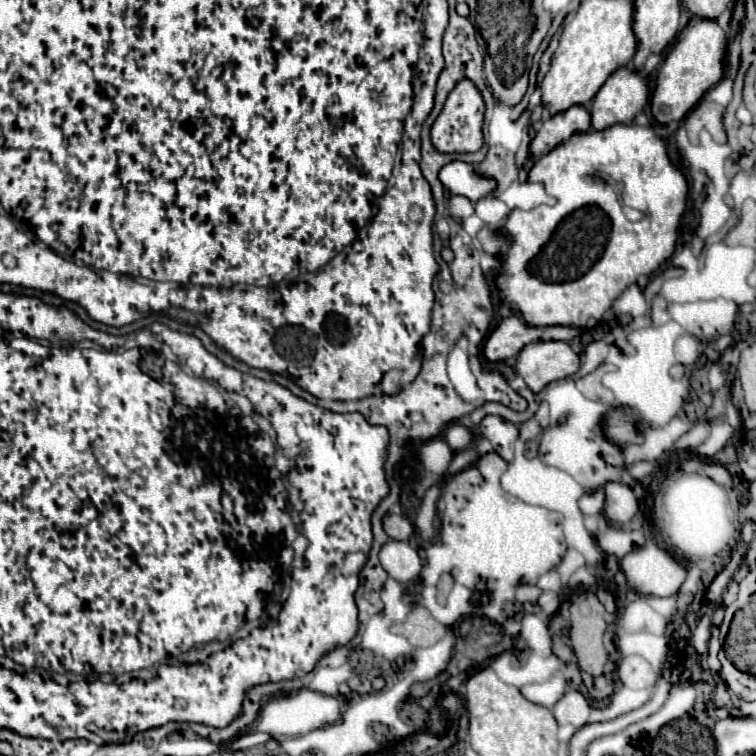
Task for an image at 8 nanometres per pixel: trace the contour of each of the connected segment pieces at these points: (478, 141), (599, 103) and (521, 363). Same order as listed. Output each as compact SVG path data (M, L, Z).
M461 79L451 95L447 95L447 101L443 105L443 111L435 119L431 127L431 141L437 151L441 153L469 153L469 151L479 151L483 145L483 113L485 113L485 103L483 97L479 95L479 89L471 79Z
M631 67L615 71L595 95L589 113L591 127L603 131L615 123L631 123L645 107L649 95L647 81Z
M565 341L529 343L515 361L515 373L533 393L539 393L551 381L573 375L577 369L579 355Z

